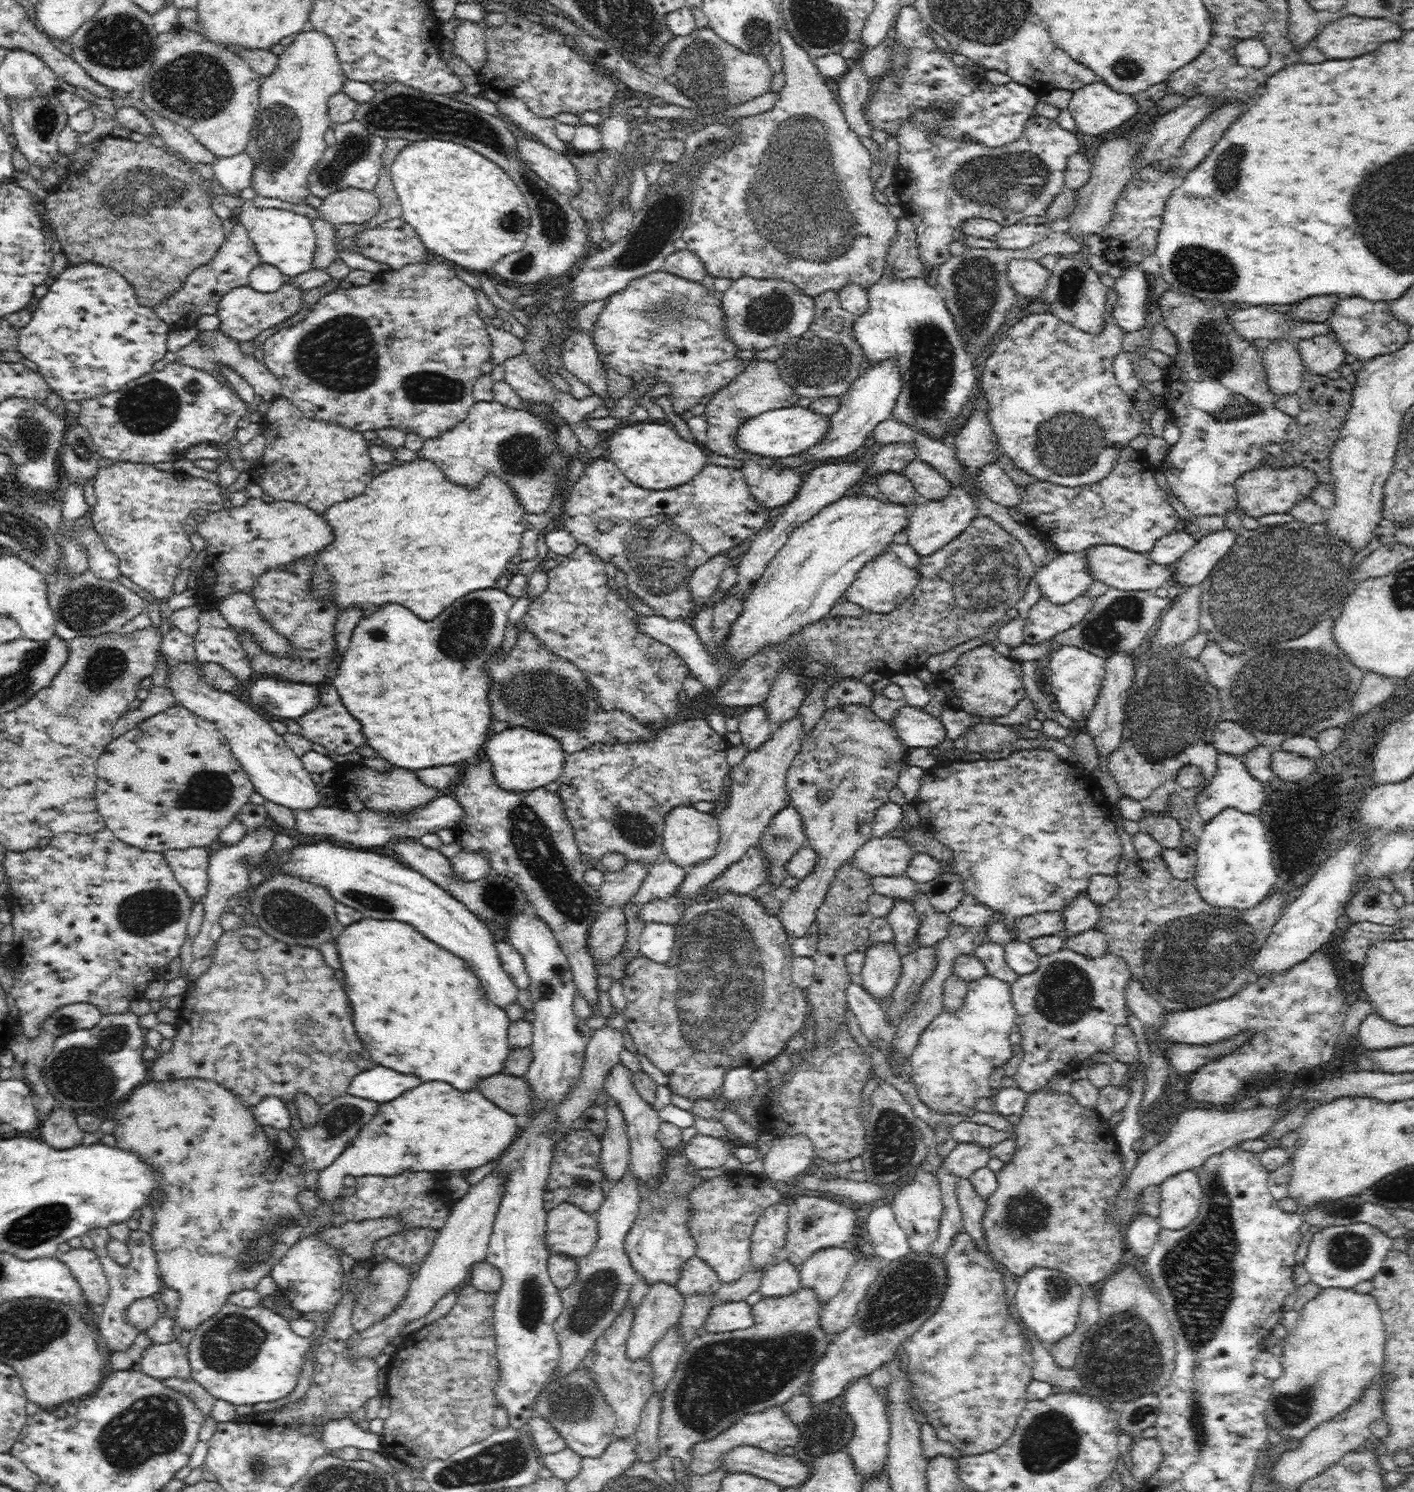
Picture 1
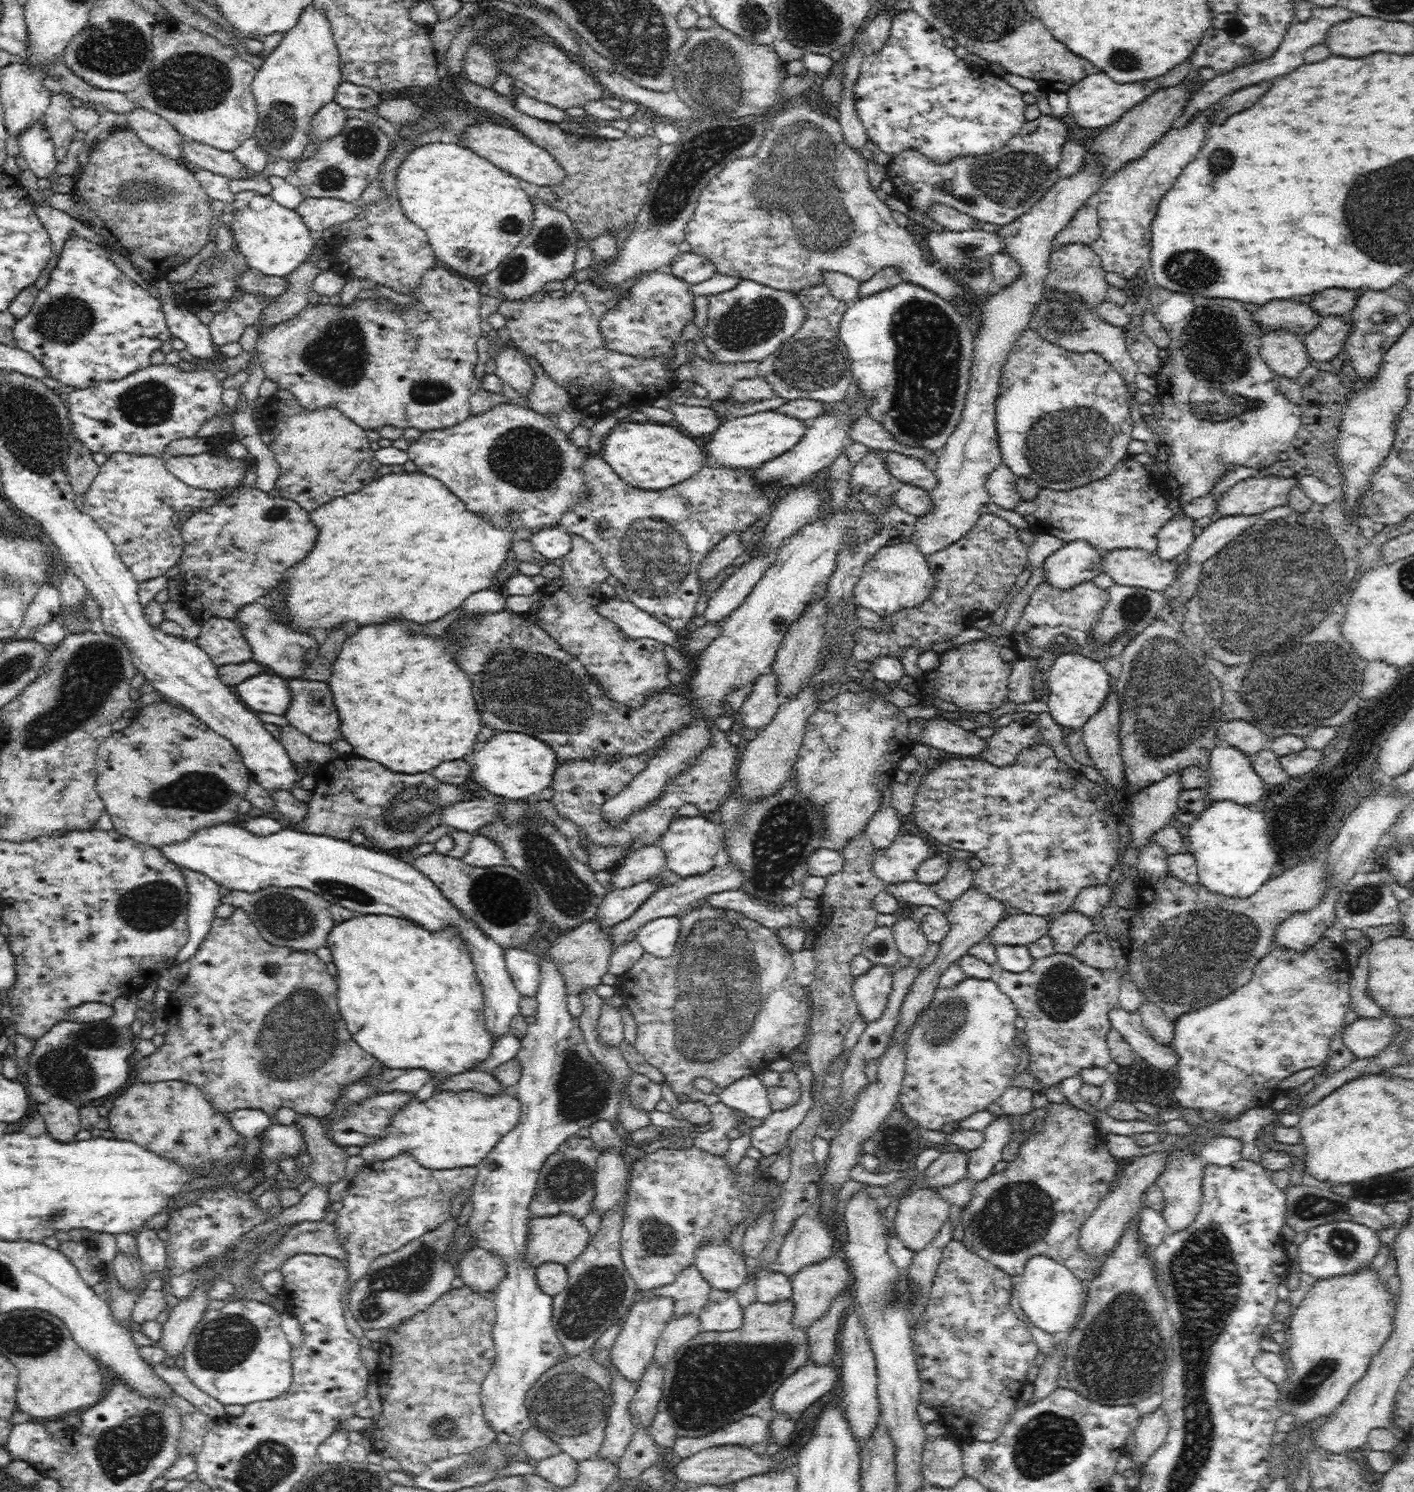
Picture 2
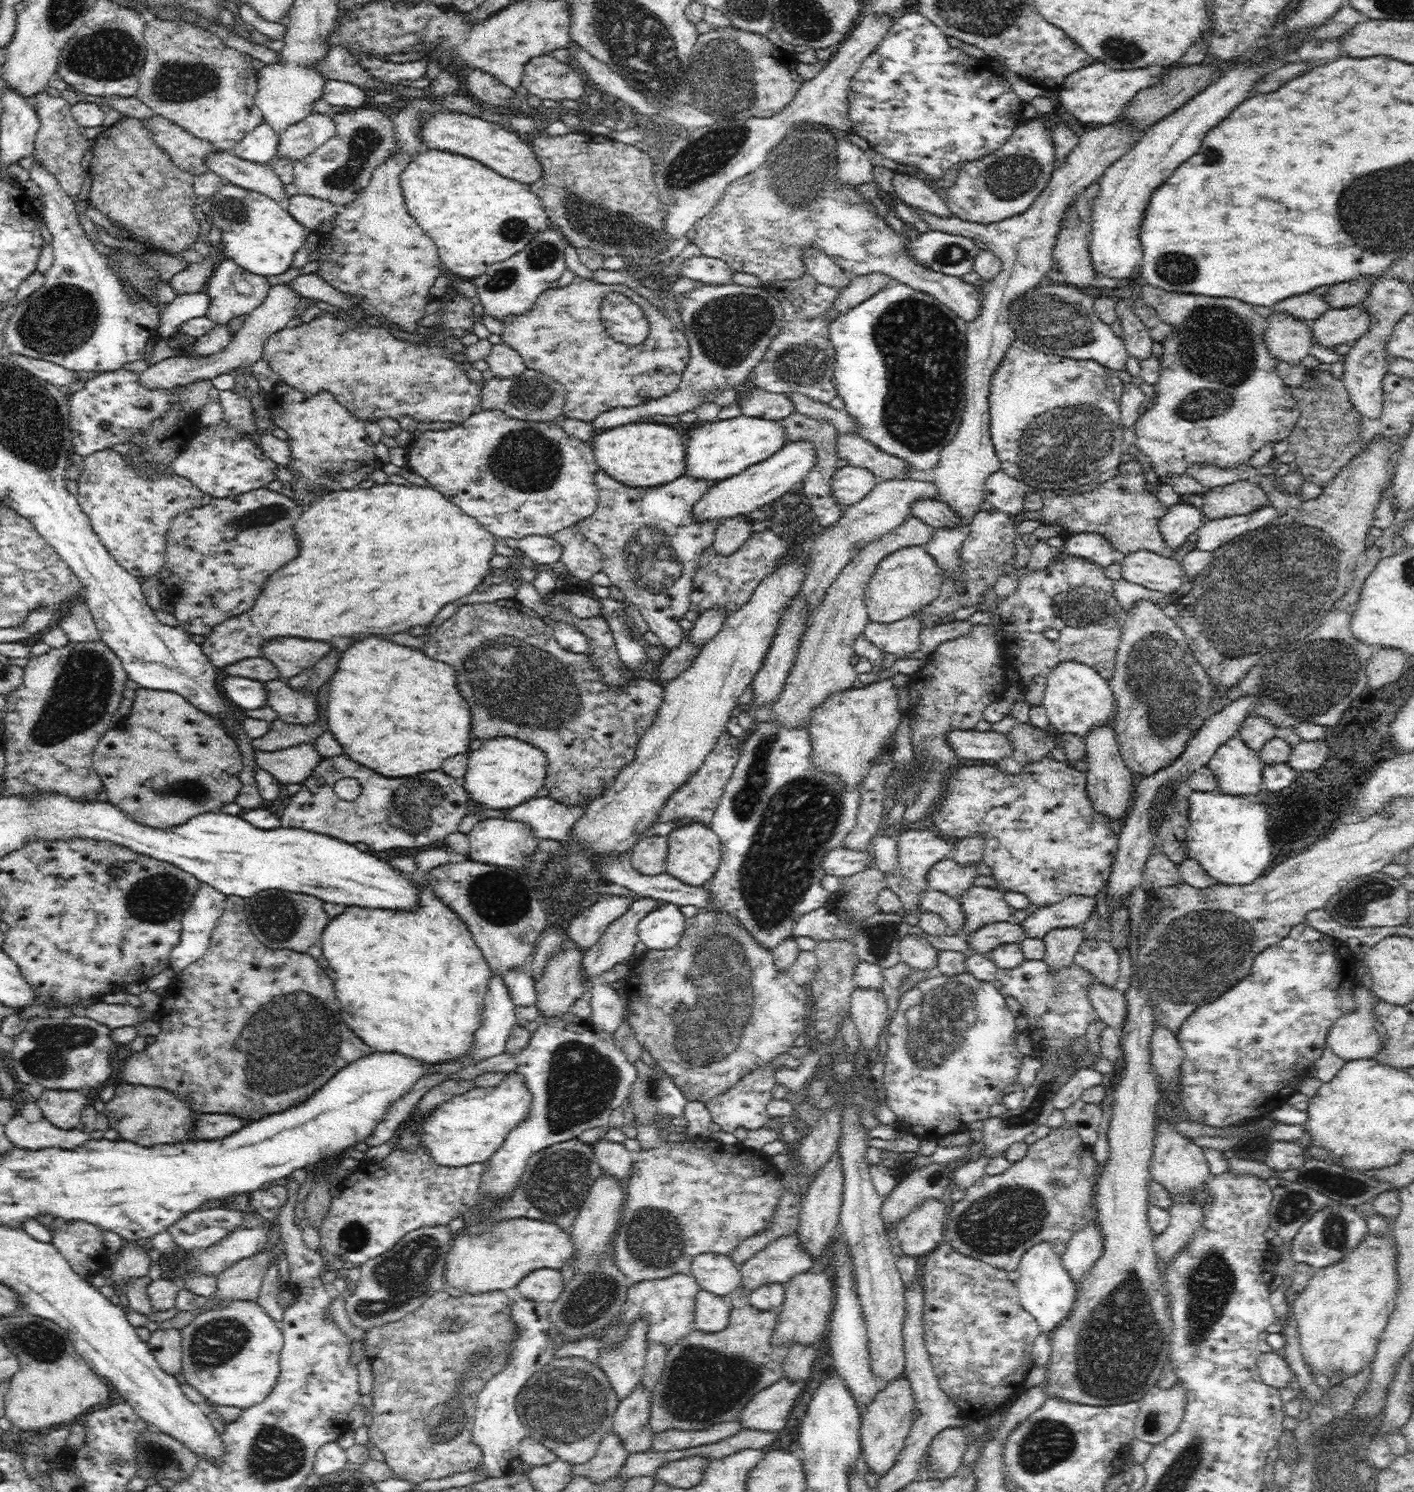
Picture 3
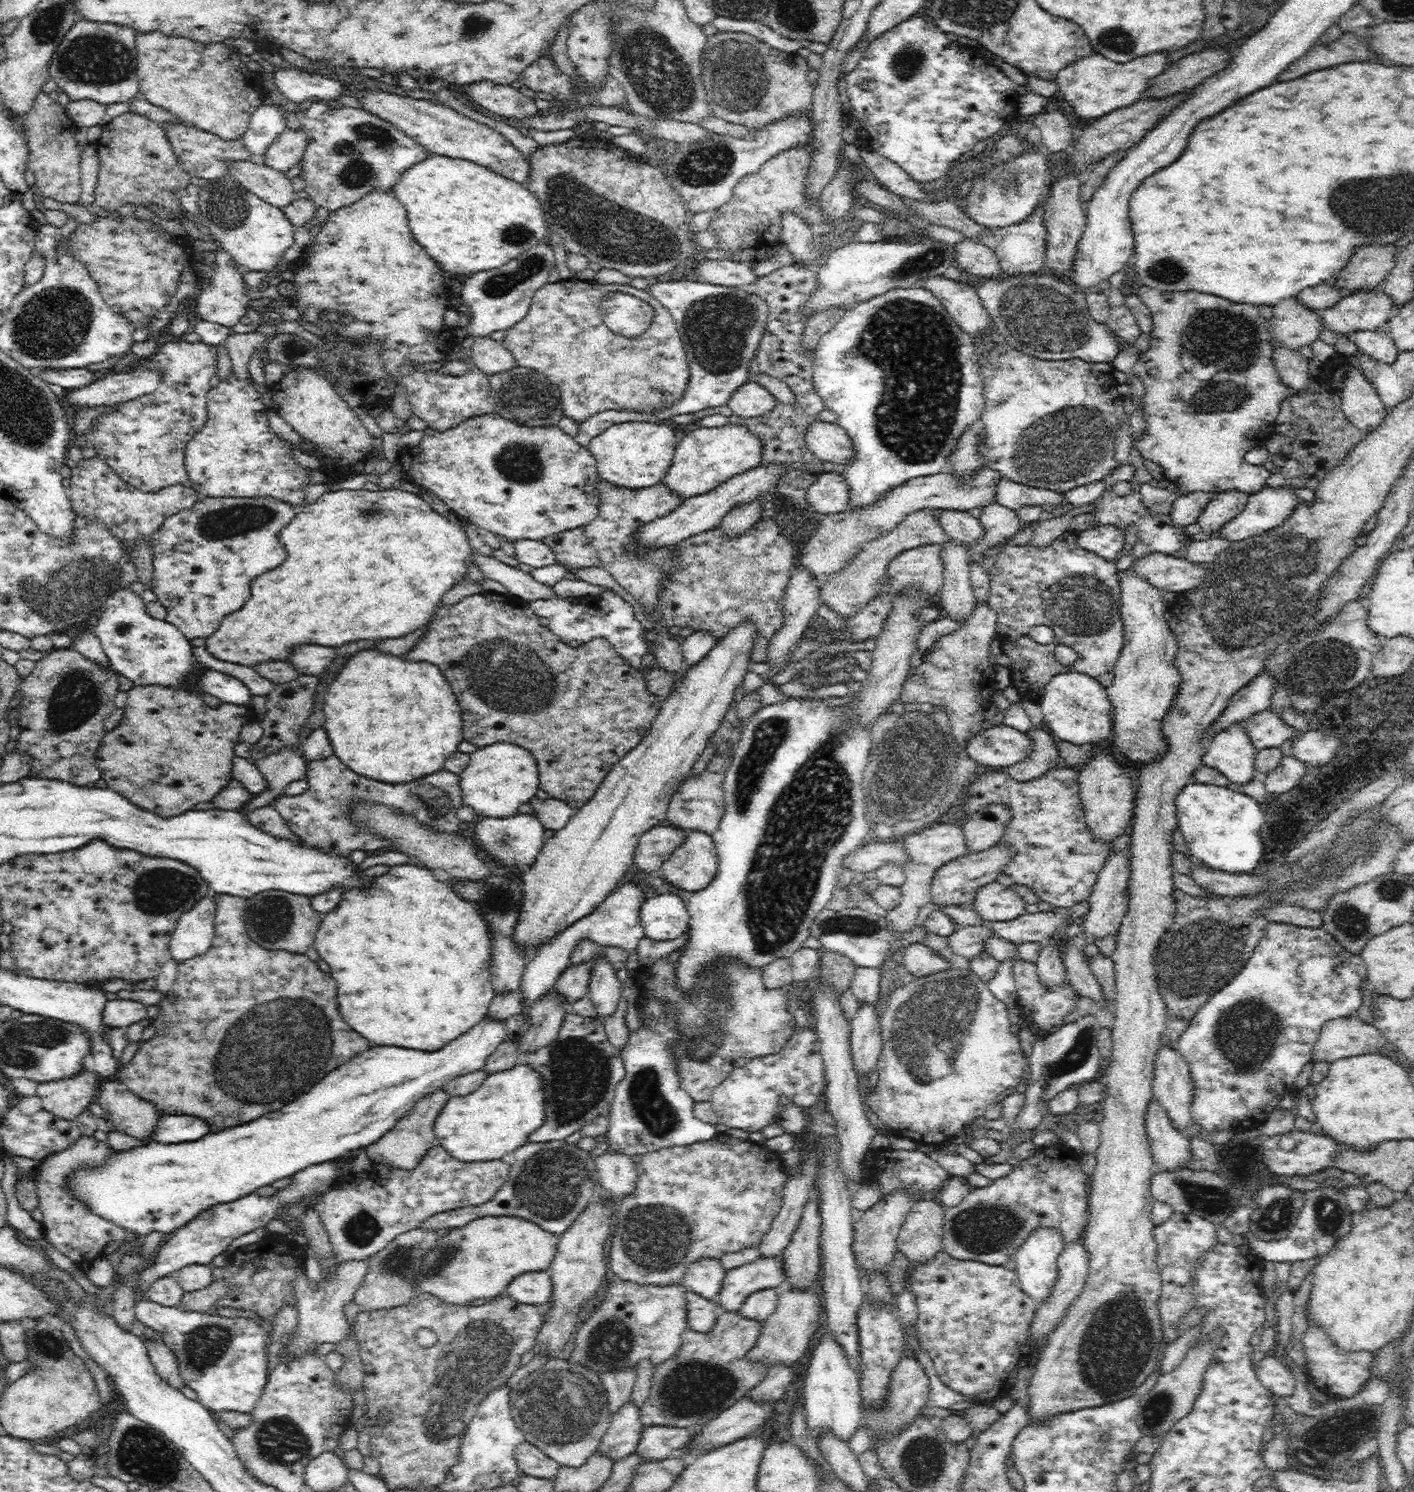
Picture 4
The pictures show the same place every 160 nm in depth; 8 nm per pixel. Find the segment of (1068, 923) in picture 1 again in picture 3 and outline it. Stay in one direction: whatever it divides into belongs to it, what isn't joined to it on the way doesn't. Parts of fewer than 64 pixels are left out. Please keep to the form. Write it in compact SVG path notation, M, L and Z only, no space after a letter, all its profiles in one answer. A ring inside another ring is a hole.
M1080 926L1054 928L1044 936L1045 954L1042 958L1050 969L1069 967L1078 952L1080 945L1085 941L1084 929Z

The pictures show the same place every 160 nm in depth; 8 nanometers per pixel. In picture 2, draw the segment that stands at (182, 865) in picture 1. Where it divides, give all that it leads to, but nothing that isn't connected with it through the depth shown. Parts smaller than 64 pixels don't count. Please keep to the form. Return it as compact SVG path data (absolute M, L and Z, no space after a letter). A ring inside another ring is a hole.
M183 870L189 893L188 940L176 954L176 963L190 960L203 943L216 918L216 909L221 901L220 886L200 872Z

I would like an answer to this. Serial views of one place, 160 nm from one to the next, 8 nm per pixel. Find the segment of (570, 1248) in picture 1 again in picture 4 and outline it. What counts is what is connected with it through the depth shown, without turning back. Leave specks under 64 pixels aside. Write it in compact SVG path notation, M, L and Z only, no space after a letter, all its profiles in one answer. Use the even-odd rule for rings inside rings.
M517 1216L493 1217L472 1220L460 1228L450 1229L438 1238L436 1246L426 1254L416 1278L412 1283L422 1293L430 1293L450 1304L468 1305L471 1300L492 1298L501 1294L506 1286L521 1274L532 1271L544 1271L554 1260L558 1250L559 1235L546 1232L540 1225Z

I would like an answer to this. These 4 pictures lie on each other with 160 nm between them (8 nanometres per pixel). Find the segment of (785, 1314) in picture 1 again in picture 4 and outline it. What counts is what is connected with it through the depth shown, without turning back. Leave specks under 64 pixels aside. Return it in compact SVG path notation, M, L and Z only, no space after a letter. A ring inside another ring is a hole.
M738 1310L720 1311L716 1325L708 1333L688 1328L682 1334L678 1352L655 1366L650 1396L639 1408L642 1425L697 1429L745 1398L750 1390L761 1384L769 1368L747 1360L748 1352L760 1337L761 1324L742 1316Z

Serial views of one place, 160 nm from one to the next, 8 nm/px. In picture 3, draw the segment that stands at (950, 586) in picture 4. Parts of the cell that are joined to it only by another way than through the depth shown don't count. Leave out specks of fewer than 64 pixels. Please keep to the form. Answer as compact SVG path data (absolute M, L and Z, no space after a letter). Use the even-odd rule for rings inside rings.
M1121 119L1116 120L1116 122L1112 124L1106 124L1103 127L1088 129L1079 137L1076 148L1070 152L1071 154L1066 158L1066 161L1062 162L1062 164L1056 164L1046 188L1042 191L1042 194L1034 200L1030 205L1030 208L1021 215L1012 215L1008 219L1001 220L997 223L980 224L962 220L956 215L942 218L935 214L924 212L914 206L910 206L916 210L917 214L919 214L927 224L929 224L930 230L938 230L943 233L955 234L984 242L989 250L1002 261L1001 270L998 273L998 276L995 276L980 288L981 307L979 315L972 322L967 323L965 412L961 418L961 424L956 436L954 436L954 439L950 444L942 449L938 464L933 468L933 483L937 486L938 493L940 493L940 499L954 510L954 513L961 518L961 523L953 527L935 529L929 543L924 547L934 557L936 564L943 570L943 573L950 575L950 579L956 581L956 587L958 587L960 593L963 593L963 582L965 581L965 574L963 574L963 568L961 568L959 555L960 547L970 532L969 523L972 518L974 518L974 515L980 511L980 507L985 502L986 479L1000 469L1000 459L998 459L996 450L991 442L988 398L991 394L991 381L993 380L994 374L998 371L1002 360L1005 360L1004 356L1006 356L1006 350L1010 348L1010 344L1016 339L1014 327L1008 323L1010 304L1013 304L1014 300L1020 298L1024 292L1036 288L1036 286L1040 284L1040 280L1042 280L1044 276L1047 276L1053 263L1054 244L1056 244L1056 236L1058 236L1058 232L1060 232L1060 224L1062 224L1062 220L1064 220L1064 212L1066 212L1066 208L1070 207L1070 204L1073 204L1076 201L1079 194L1085 193L1087 186L1094 184L1094 182L1099 182L1099 179L1104 174L1105 170L1126 154L1126 151L1128 151L1134 144L1136 138L1138 138L1137 130L1135 130L1133 126L1129 126L1127 122L1121 122Z

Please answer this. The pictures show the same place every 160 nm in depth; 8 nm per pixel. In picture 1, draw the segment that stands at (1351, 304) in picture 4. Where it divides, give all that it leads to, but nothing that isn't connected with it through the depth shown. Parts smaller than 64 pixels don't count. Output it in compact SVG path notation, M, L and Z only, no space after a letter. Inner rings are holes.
M1331 332L1296 341L1306 369L1314 375L1328 375L1345 362L1345 348Z

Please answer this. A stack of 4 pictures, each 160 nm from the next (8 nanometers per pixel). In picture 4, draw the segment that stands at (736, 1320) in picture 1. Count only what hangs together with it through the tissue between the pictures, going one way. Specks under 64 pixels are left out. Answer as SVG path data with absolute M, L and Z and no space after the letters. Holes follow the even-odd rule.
M686 1292L686 1318L690 1330L695 1332L708 1333L714 1325L720 1313L720 1306L717 1300L704 1298L695 1292Z

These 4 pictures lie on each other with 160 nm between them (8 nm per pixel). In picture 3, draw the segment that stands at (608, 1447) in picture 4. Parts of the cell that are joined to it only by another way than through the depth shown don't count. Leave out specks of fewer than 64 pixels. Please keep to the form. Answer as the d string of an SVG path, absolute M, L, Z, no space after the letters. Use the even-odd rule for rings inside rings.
M640 1383L616 1408L611 1430L622 1439L628 1452L644 1452L652 1446L650 1400L651 1392Z

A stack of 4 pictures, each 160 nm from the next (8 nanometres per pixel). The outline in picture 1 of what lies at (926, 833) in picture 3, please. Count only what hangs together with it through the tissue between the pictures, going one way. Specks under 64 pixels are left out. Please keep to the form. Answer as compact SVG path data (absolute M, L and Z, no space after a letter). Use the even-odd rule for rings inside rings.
M872 837L856 852L854 864L867 876L904 875L916 851L904 837Z

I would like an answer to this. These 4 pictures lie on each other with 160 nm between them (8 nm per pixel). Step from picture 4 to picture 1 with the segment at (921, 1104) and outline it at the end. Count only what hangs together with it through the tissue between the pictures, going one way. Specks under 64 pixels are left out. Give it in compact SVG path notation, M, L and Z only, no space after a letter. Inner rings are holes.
M989 975L968 983L968 993L966 999L962 1000L962 1008L944 1008L922 1032L918 1044L909 1056L910 1078L916 1086L919 1099L932 1111L940 1114L962 1114L968 1108L975 1108L979 1098L996 1096L1001 1089L1002 1078L1005 1077L1004 1064L1014 1056L1008 1036L1014 1030L1016 1015L1010 984Z

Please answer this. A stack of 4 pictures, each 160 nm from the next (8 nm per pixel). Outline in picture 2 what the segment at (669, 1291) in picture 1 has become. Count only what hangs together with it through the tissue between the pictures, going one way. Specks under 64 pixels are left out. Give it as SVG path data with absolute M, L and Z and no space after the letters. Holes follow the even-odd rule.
M668 1296L638 1299L631 1305L610 1354L613 1367L622 1373L622 1377L631 1382L639 1382L646 1368L652 1363L658 1338L666 1329L666 1325L673 1320L672 1312L674 1312L674 1301Z

